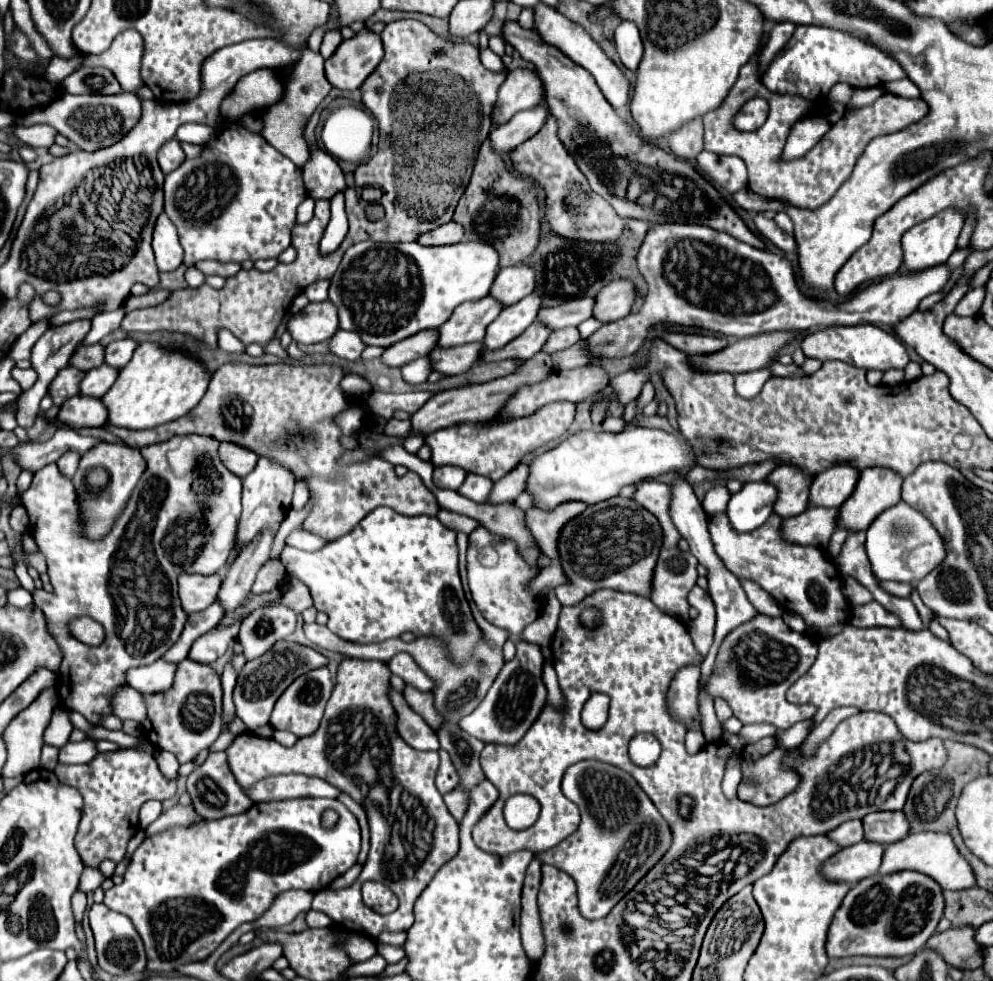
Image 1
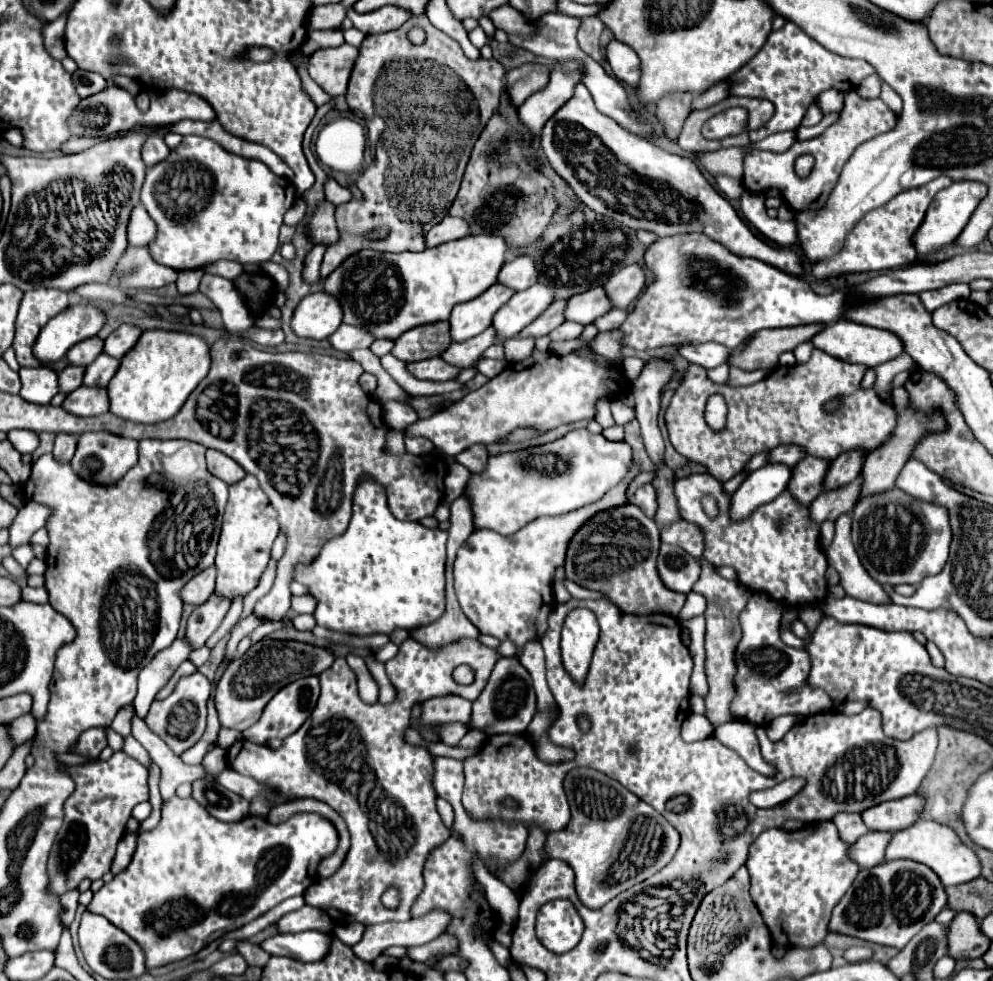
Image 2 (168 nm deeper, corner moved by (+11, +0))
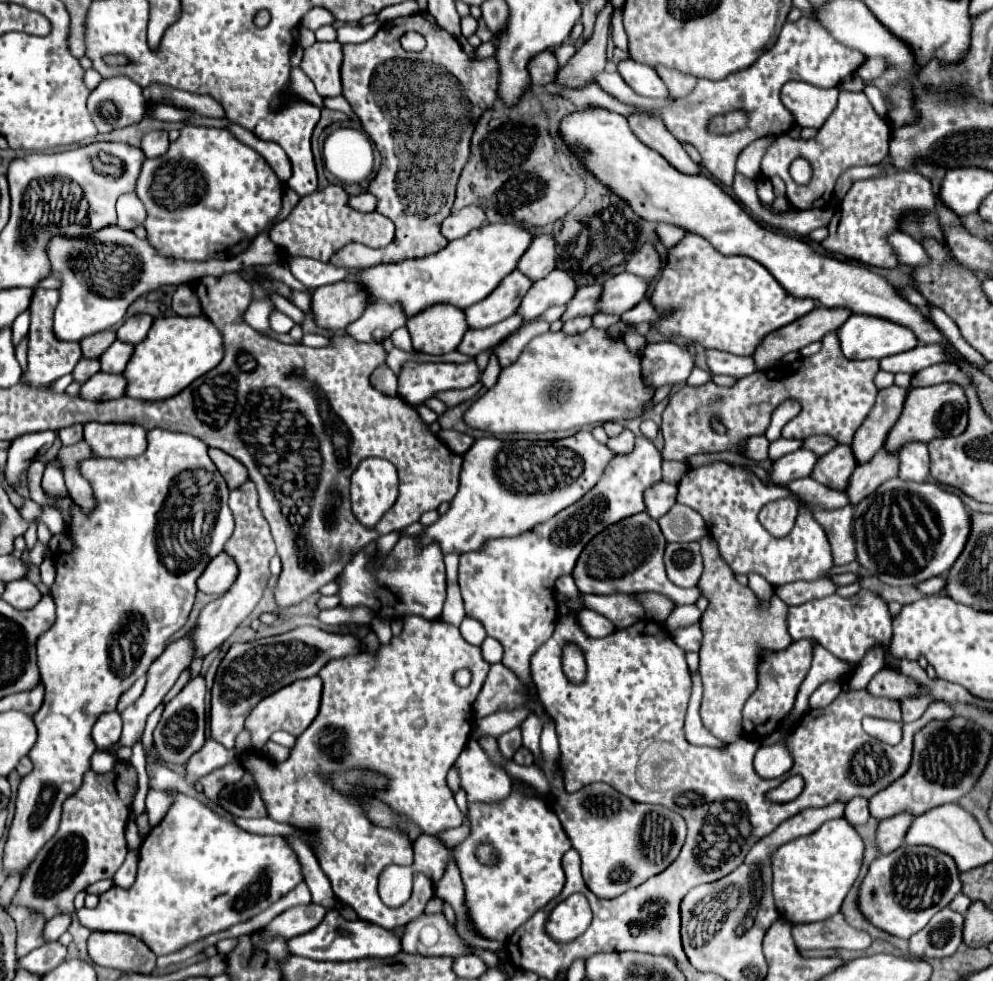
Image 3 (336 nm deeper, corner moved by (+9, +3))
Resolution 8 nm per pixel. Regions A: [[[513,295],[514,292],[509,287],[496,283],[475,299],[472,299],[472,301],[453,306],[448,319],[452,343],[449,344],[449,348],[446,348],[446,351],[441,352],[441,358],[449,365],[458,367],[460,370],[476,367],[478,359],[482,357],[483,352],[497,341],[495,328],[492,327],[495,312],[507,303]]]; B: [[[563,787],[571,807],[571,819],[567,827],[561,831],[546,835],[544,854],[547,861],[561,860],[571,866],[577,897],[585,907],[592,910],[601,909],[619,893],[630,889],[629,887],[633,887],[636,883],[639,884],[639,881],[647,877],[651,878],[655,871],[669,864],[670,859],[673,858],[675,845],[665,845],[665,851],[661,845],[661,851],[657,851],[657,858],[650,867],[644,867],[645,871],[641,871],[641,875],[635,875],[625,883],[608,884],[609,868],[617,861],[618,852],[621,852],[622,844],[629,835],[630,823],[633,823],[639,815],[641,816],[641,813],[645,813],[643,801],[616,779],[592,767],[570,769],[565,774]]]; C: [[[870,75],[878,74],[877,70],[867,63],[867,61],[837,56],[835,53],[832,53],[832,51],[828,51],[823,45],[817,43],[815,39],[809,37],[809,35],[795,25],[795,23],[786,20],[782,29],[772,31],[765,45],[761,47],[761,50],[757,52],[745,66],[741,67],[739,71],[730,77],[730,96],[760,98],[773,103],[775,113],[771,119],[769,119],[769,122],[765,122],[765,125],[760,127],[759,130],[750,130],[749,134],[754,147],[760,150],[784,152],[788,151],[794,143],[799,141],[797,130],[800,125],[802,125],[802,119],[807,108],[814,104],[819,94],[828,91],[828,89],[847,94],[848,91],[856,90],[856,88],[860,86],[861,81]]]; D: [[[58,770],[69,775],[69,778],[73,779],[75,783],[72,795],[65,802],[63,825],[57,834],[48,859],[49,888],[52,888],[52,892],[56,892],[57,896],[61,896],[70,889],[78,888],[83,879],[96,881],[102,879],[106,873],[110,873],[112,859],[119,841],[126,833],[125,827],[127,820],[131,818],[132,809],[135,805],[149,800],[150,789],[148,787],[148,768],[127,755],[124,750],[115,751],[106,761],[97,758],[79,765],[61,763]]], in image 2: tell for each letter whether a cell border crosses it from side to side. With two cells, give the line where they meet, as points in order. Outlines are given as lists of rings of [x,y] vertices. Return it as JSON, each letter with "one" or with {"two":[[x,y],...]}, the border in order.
{"A":{"two":[[491,326],[466,340],[452,342]]},"B":"one","C":{"two":[[796,130],[787,129],[772,132],[753,143]]},"D":"one"}

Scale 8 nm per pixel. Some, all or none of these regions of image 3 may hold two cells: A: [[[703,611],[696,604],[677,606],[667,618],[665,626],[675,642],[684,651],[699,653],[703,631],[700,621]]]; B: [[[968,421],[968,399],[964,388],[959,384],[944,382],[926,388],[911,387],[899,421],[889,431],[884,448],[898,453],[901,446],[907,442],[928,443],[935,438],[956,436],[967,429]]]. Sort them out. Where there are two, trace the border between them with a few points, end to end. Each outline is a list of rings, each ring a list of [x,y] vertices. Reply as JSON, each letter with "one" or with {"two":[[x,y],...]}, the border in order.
{"A":{"two":[[699,623],[695,622],[689,625],[678,626],[669,632]]},"B":"one"}

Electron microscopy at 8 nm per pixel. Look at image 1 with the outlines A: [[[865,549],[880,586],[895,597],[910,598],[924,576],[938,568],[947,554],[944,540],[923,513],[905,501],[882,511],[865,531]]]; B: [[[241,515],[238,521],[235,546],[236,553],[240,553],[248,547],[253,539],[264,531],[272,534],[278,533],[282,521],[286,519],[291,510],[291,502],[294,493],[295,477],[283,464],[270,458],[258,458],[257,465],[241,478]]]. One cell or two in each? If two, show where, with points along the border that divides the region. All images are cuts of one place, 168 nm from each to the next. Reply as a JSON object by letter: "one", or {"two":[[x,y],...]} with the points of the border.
{"A":{"two":[[881,581],[910,582],[915,586]]},"B":"one"}

